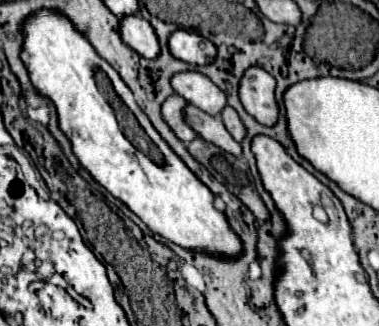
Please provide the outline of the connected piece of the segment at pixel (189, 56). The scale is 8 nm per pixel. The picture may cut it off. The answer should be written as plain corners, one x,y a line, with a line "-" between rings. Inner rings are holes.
177,29
175,33
171,33
167,45
175,59
181,59
191,65
207,65
217,53
215,45
209,39
185,29

